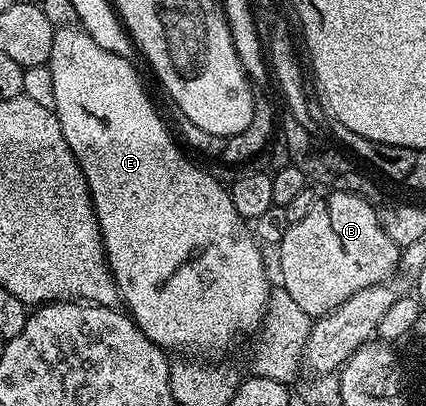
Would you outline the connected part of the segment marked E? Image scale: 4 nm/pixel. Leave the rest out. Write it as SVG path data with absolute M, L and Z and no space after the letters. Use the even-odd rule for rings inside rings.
M78 25L57 28L52 37L52 57L48 64L56 88L56 105L53 109L58 115L60 129L64 129L64 141L68 141L68 149L72 149L86 178L90 200L94 203L94 215L98 219L98 228L102 234L102 247L106 251L106 263L110 267L110 272L114 274L114 283L118 286L121 302L123 304L126 302L125 310L134 320L134 324L144 333L144 337L151 339L157 347L167 353L179 351L182 354L179 356L182 357L220 355L233 345L237 335L246 335L249 331L257 332L266 318L272 282L270 283L269 277L266 276L266 263L262 260L261 251L263 248L248 226L247 220L241 219L236 213L227 184L214 179L206 167L205 169L197 167L192 160L182 156L183 148L176 142L167 120L163 116L163 120L158 116L153 101L146 96L146 91L142 88L142 79L138 76L137 69L128 60L130 59L126 55L117 55L96 45L88 32Z

